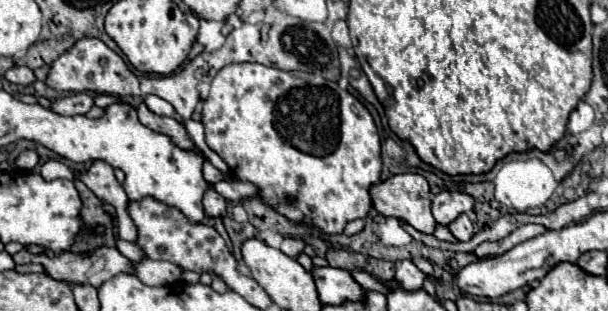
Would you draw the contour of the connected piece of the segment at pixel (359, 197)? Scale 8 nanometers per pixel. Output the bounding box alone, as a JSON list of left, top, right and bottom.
[202,63,382,235]

